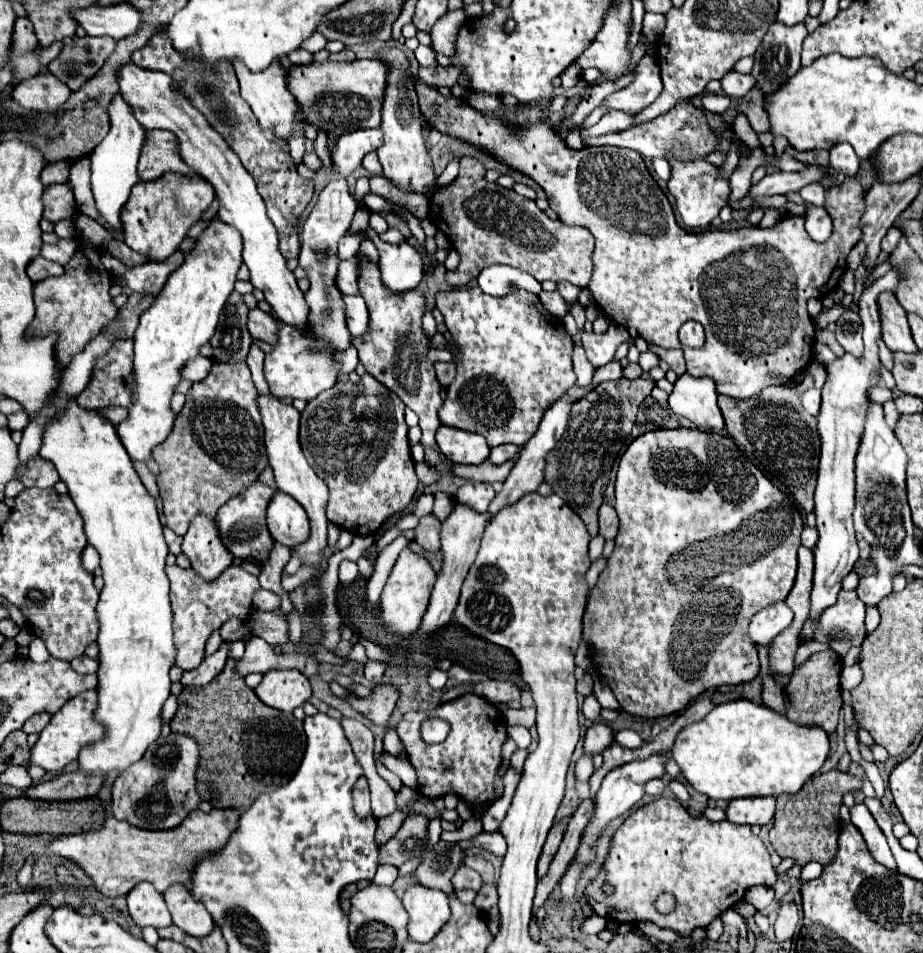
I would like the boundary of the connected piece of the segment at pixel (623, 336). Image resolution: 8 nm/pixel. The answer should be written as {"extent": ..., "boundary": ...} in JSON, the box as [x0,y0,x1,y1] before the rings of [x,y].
{"extent":[581,324,629,366],"boundary":[[[611,324],[609,330],[603,334],[581,332],[581,344],[593,366],[603,366],[611,362],[619,344],[627,340],[629,340],[629,332],[619,324]]]}

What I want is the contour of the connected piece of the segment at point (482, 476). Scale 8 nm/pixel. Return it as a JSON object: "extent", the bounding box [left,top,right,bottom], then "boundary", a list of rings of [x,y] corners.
{"extent":[453,460,513,482],"boundary":[[[485,460],[483,464],[477,464],[477,466],[465,466],[465,464],[455,464],[453,466],[453,472],[457,476],[463,476],[467,480],[473,480],[473,482],[503,482],[507,476],[509,476],[509,470],[513,468],[513,462],[505,462],[505,464],[491,464],[489,460]]]}

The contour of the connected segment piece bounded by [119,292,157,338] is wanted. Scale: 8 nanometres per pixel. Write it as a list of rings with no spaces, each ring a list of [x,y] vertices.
[[[133,292],[129,296],[125,306],[119,310],[119,312],[123,312],[123,322],[119,324],[119,334],[123,338],[133,336],[141,314],[151,306],[151,302],[155,302],[155,298],[157,298],[157,294],[139,294],[139,292]]]

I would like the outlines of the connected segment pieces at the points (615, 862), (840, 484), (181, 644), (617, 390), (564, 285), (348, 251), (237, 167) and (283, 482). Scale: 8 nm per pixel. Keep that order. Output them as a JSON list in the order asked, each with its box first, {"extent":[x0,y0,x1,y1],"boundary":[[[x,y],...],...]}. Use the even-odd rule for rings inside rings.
[{"extent":[585,798,777,936],"boundary":[[[657,798],[635,810],[615,832],[609,856],[603,864],[603,872],[593,880],[585,894],[589,896],[589,904],[595,914],[605,920],[617,922],[639,922],[651,920],[659,928],[671,928],[681,936],[691,936],[695,928],[707,928],[713,918],[731,908],[733,904],[743,900],[747,888],[763,884],[773,886],[777,882],[777,872],[771,864],[771,854],[759,836],[751,832],[747,824],[733,824],[727,820],[711,822],[703,814],[691,816],[675,798]],[[603,884],[613,886],[613,894],[605,894],[601,890]],[[663,892],[673,892],[675,908],[669,914],[661,914],[655,908],[655,900]]]},{"extent":[799,268,903,642],"boundary":[[[893,268],[885,276],[873,280],[869,288],[863,290],[859,298],[859,316],[863,320],[863,338],[865,350],[863,356],[855,358],[853,354],[845,354],[841,358],[833,356],[833,352],[825,344],[813,346],[813,356],[819,362],[827,364],[827,382],[823,386],[823,402],[817,414],[817,430],[821,436],[821,458],[819,458],[819,480],[815,490],[815,516],[819,542],[815,548],[815,576],[813,576],[813,592],[811,592],[811,614],[801,630],[799,642],[807,642],[813,638],[811,620],[837,601],[839,585],[849,574],[859,558],[857,538],[853,530],[853,508],[855,508],[855,454],[859,450],[859,438],[863,436],[863,422],[867,418],[867,406],[871,402],[869,390],[875,388],[881,380],[881,360],[877,340],[881,338],[881,322],[879,322],[879,306],[877,298],[881,292],[895,292],[903,278]]]},{"extent":[167,566,259,670],"boundary":[[[167,566],[167,578],[171,582],[171,606],[173,606],[173,634],[175,634],[175,646],[177,646],[177,666],[183,670],[193,670],[201,664],[203,656],[205,656],[205,642],[209,638],[209,634],[217,628],[221,628],[223,622],[227,622],[229,618],[241,618],[247,620],[247,616],[253,610],[251,598],[253,592],[259,588],[257,576],[245,572],[241,566],[229,566],[215,582],[205,582],[199,578],[199,574],[195,574],[193,568],[179,568],[179,566]]]},{"extent":[545,378,655,536],"boundary":[[[651,378],[615,382],[603,382],[591,390],[585,398],[573,404],[567,430],[559,444],[547,456],[545,482],[571,506],[585,522],[589,536],[597,536],[597,510],[603,504],[603,492],[611,480],[611,472],[619,460],[619,454],[631,436],[639,404],[651,394],[655,382]]]},{"extent":[557,282,579,304],"boundary":[[[559,282],[559,284],[557,284],[557,292],[565,298],[565,302],[567,302],[567,304],[571,304],[571,302],[575,302],[575,300],[577,300],[579,288],[577,288],[577,286],[573,286],[573,284],[569,284],[569,282]]]},{"extent":[339,234,367,260],"boundary":[[[363,234],[363,236],[355,236],[355,238],[345,236],[345,238],[339,242],[339,258],[341,258],[341,260],[351,258],[351,256],[359,250],[359,242],[361,242],[363,238],[367,238],[367,236],[365,236],[365,234]]]},{"extent":[119,62,309,328],"boundary":[[[133,62],[119,66],[119,86],[121,96],[131,106],[133,116],[141,122],[143,128],[163,128],[173,132],[179,138],[179,154],[183,160],[201,174],[207,182],[213,184],[219,198],[219,218],[235,226],[243,238],[243,262],[251,272],[251,284],[265,294],[265,300],[271,304],[277,318],[285,324],[303,328],[307,324],[309,306],[303,300],[303,292],[297,286],[293,272],[287,268],[283,254],[279,252],[279,238],[273,222],[267,218],[263,198],[255,190],[253,176],[245,170],[237,154],[227,146],[227,142],[209,126],[205,116],[191,106],[189,100],[171,90],[171,76],[165,72],[143,70]]]},{"extent":[259,396,329,568],"boundary":[[[259,396],[259,410],[263,416],[263,428],[265,428],[265,446],[267,446],[267,456],[269,456],[269,464],[273,468],[275,474],[275,482],[279,486],[279,490],[283,490],[285,494],[293,496],[307,512],[309,516],[309,524],[311,524],[311,534],[305,542],[301,542],[299,546],[295,546],[295,554],[301,560],[301,566],[311,566],[317,568],[321,566],[321,562],[325,562],[325,554],[323,550],[327,548],[327,526],[329,520],[325,516],[325,506],[329,500],[329,490],[325,486],[325,482],[315,474],[315,470],[309,466],[307,458],[301,452],[299,446],[299,412],[293,406],[283,404],[279,398],[271,398],[271,396]]]}]

